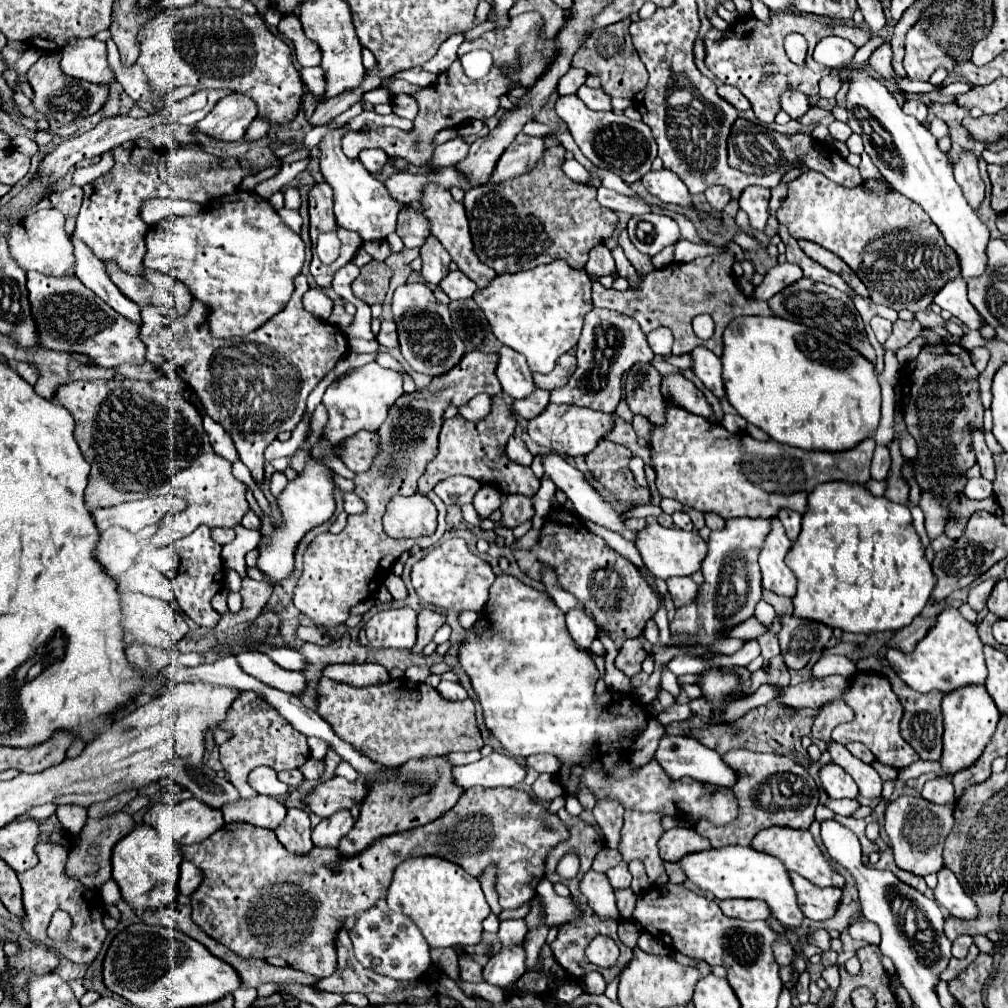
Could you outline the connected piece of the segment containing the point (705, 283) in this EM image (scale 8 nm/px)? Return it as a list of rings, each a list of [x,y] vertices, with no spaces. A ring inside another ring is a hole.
[[[726,250],[716,256],[696,258],[688,264],[672,264],[664,270],[654,270],[652,274],[644,276],[640,292],[638,290],[616,292],[612,288],[604,288],[598,282],[592,282],[592,300],[594,306],[616,310],[620,314],[634,318],[646,334],[660,326],[670,328],[674,334],[672,354],[676,356],[690,354],[696,346],[704,346],[712,350],[716,356],[722,356],[722,332],[728,326],[728,322],[732,322],[738,316],[754,316],[754,314],[772,316],[768,302],[756,302],[738,290],[732,264],[734,264],[732,250]],[[698,314],[710,314],[714,318],[716,330],[710,340],[700,340],[692,330],[692,320]]]

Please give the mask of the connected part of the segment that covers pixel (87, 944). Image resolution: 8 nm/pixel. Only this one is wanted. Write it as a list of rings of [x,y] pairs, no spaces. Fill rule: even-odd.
[[[56,816],[40,822],[42,838],[40,838],[40,842],[36,846],[40,862],[34,868],[18,874],[18,880],[22,884],[22,904],[24,904],[22,928],[30,934],[32,940],[36,940],[36,942],[60,952],[68,960],[78,962],[78,964],[92,964],[96,954],[100,952],[102,942],[106,940],[106,934],[108,934],[108,930],[102,924],[102,916],[106,914],[106,908],[104,908],[100,890],[90,890],[82,882],[70,878],[64,872],[64,866],[66,866],[66,860],[68,860],[66,848],[48,842],[50,832],[56,830],[56,828],[60,828],[60,822],[58,822]],[[58,908],[68,912],[70,918],[72,918],[72,928],[70,928],[68,940],[64,940],[64,942],[56,942],[56,940],[48,938],[48,934],[46,934],[46,928],[48,928],[48,924],[52,920],[52,914]]]

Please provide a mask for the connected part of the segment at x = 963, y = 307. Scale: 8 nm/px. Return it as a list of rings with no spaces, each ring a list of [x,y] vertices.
[[[962,278],[950,280],[934,298],[934,304],[938,304],[942,310],[948,310],[952,316],[956,316],[960,322],[964,322],[970,330],[982,328],[982,318],[978,310],[972,310],[972,304],[966,296],[966,282]]]

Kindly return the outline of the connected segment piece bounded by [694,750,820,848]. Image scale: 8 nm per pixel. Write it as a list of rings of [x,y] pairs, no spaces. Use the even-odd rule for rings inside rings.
[[[730,750],[722,758],[728,762],[728,766],[732,766],[732,770],[736,770],[738,776],[736,786],[728,786],[738,800],[738,816],[728,822],[728,826],[712,826],[712,822],[704,818],[700,818],[700,822],[694,826],[694,830],[708,838],[714,848],[724,848],[730,844],[750,846],[752,838],[768,826],[788,826],[796,830],[810,828],[814,822],[814,810],[820,804],[820,794],[816,782],[804,766],[782,754],[762,754],[750,750]],[[764,786],[770,786],[772,790],[772,800],[768,804],[764,804]]]

